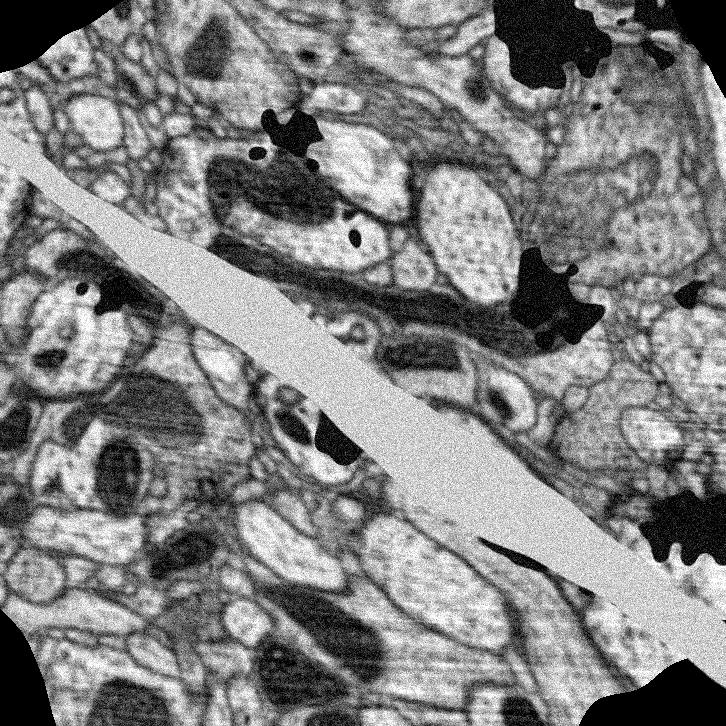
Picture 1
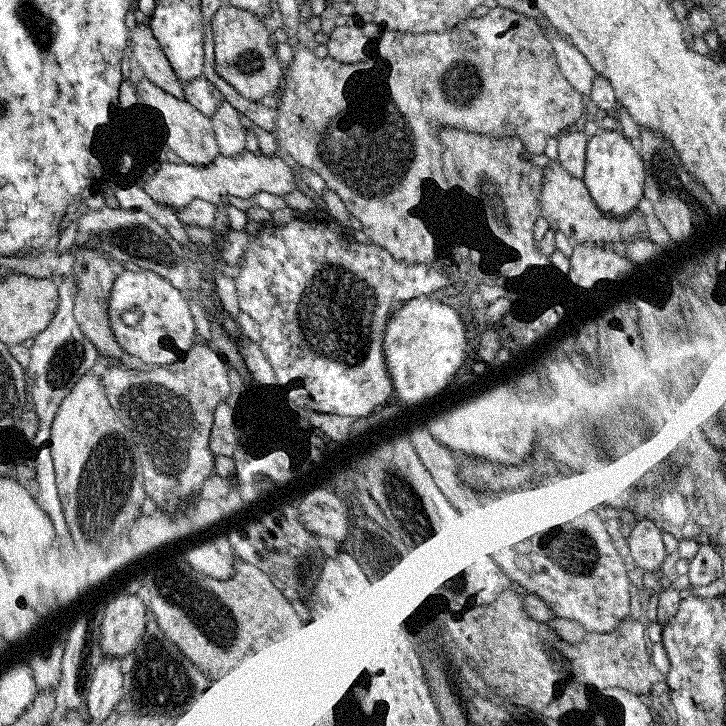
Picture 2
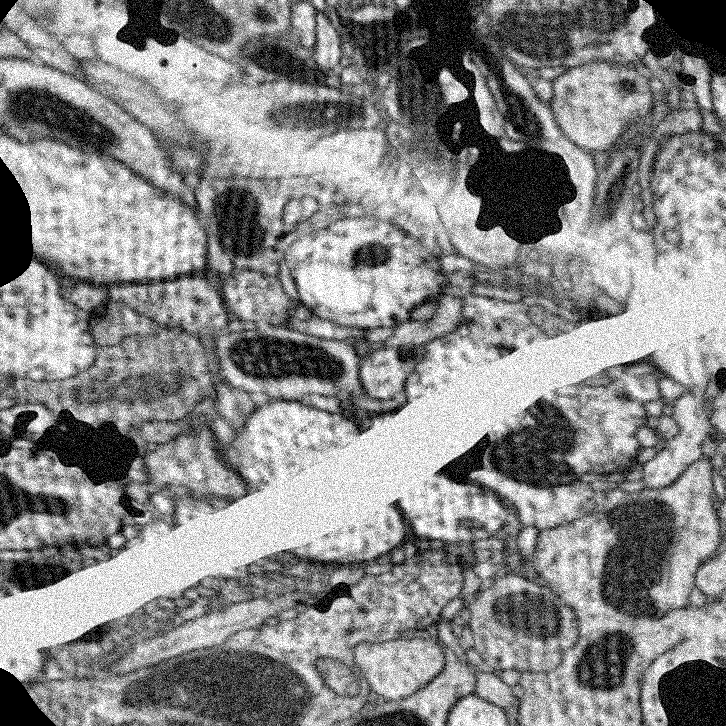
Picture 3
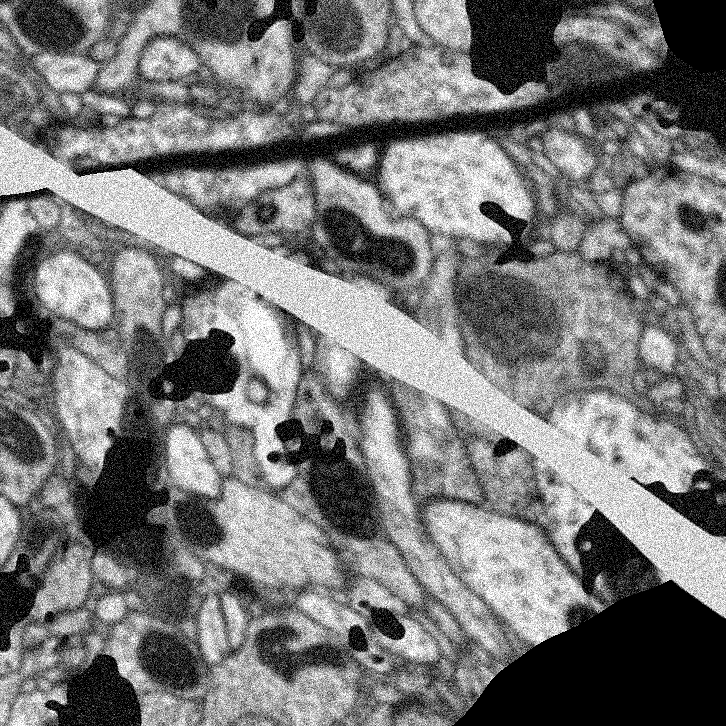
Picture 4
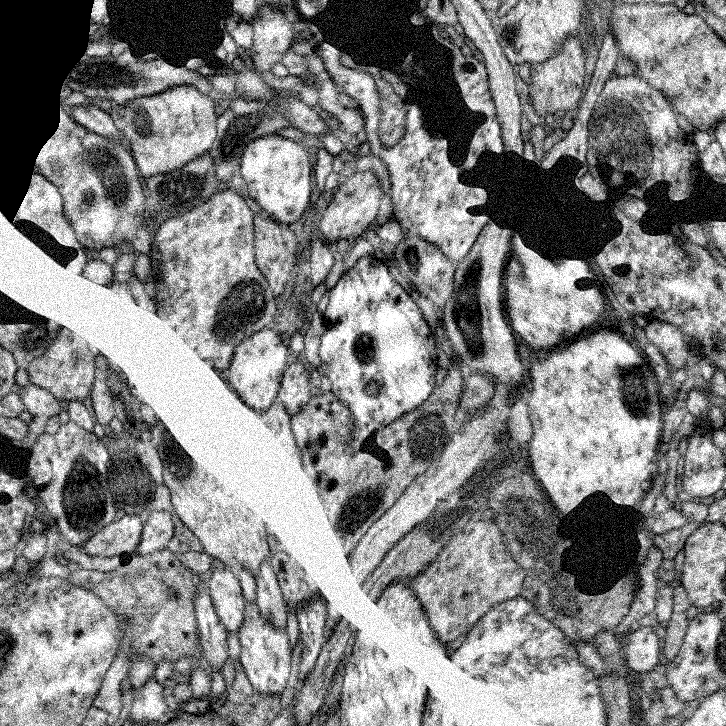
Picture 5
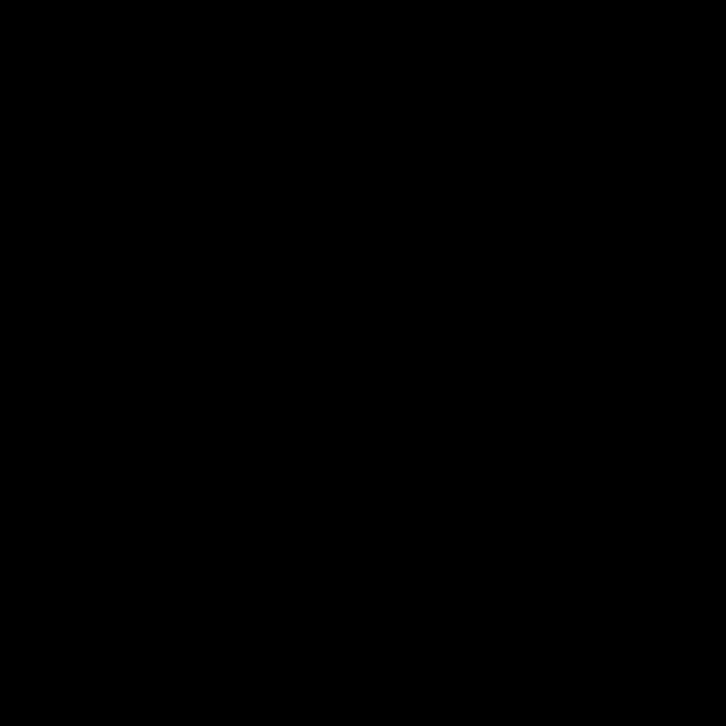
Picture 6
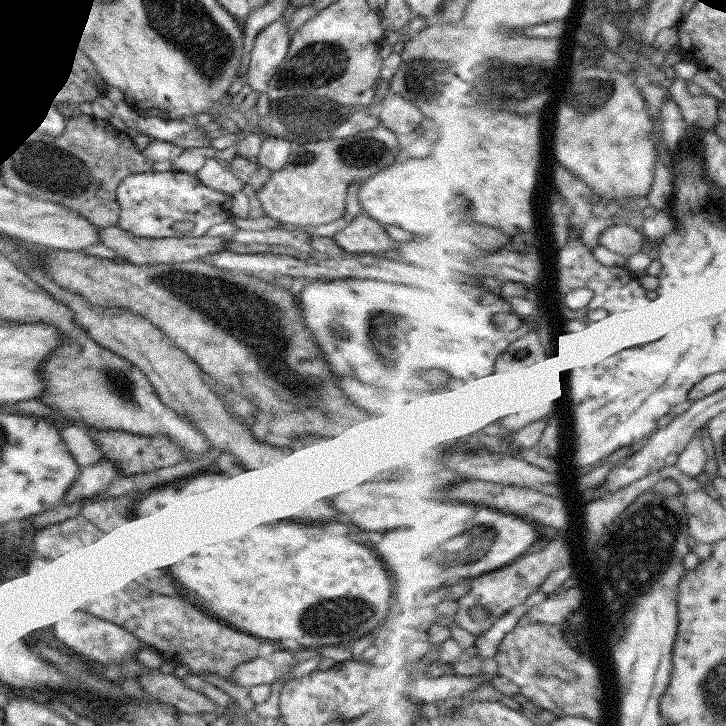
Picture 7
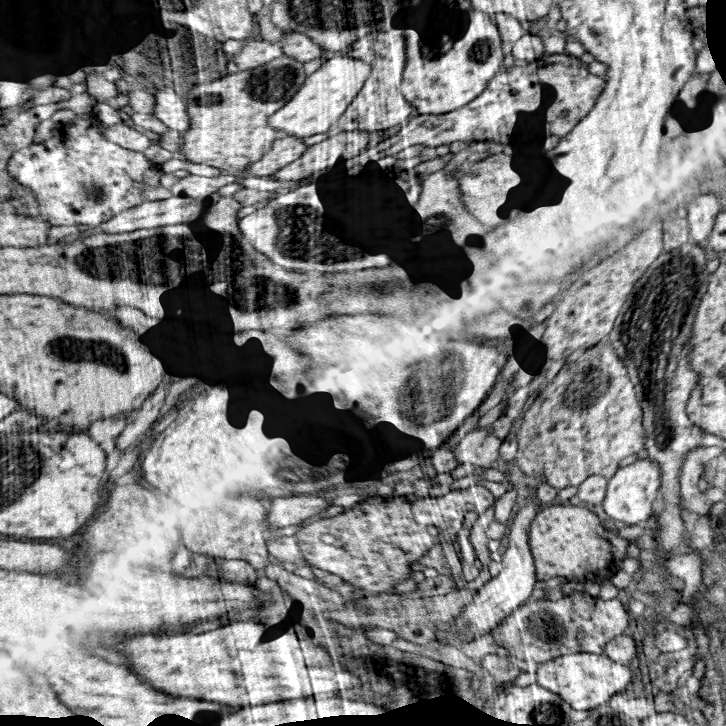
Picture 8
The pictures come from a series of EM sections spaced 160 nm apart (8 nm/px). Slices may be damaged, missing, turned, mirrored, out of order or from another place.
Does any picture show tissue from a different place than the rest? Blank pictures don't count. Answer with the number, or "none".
none

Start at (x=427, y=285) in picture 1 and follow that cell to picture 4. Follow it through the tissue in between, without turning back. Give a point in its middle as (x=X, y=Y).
(x=291, y=206)

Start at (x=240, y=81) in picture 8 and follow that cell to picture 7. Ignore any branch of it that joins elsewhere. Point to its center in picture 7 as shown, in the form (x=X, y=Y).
(x=306, y=192)

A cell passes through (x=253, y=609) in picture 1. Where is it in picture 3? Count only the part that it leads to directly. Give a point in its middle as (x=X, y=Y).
(x=327, y=48)

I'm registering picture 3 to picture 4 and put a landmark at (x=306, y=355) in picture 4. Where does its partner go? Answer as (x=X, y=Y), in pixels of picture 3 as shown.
(x=301, y=310)

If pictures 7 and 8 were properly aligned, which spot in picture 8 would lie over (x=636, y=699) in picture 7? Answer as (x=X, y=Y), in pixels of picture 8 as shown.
(x=675, y=401)

